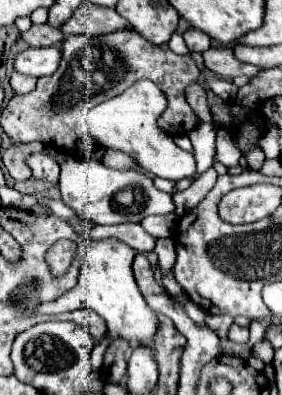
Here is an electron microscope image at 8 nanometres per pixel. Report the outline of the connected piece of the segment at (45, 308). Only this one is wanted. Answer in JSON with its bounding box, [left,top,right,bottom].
[36,239,158,371]

